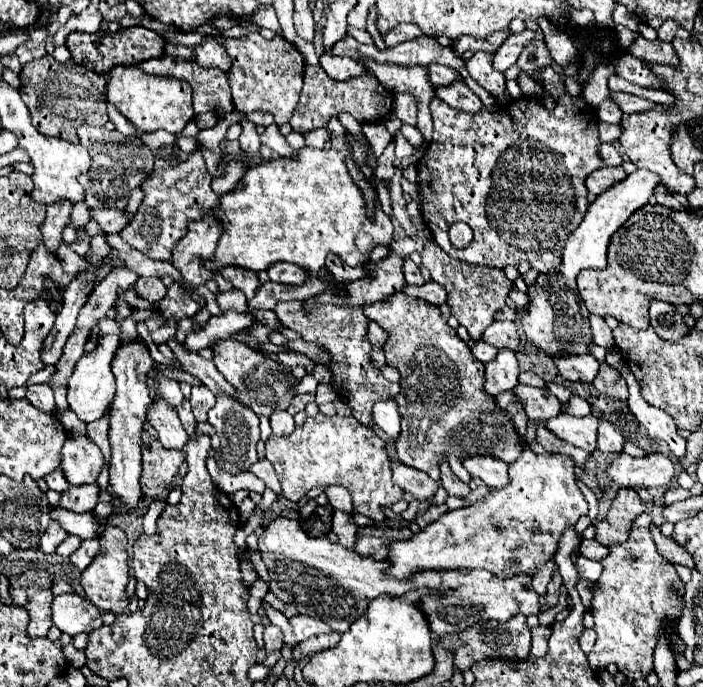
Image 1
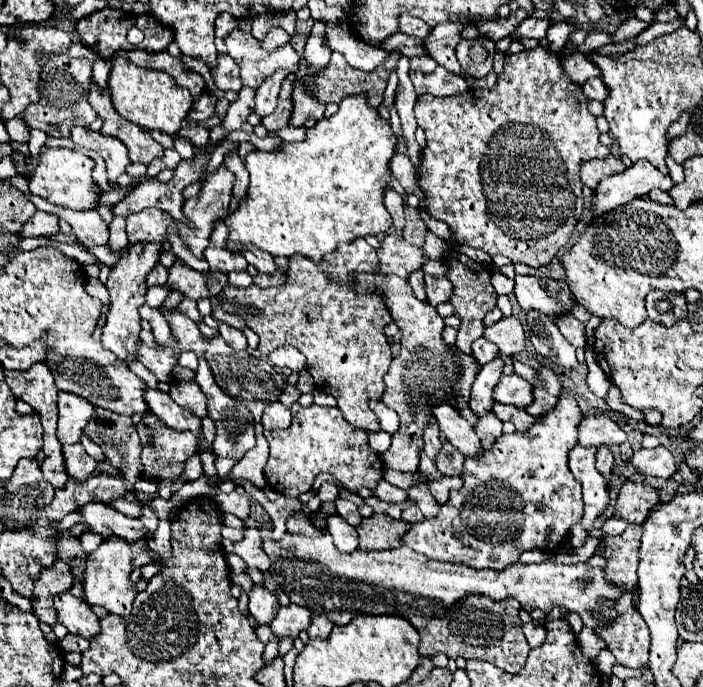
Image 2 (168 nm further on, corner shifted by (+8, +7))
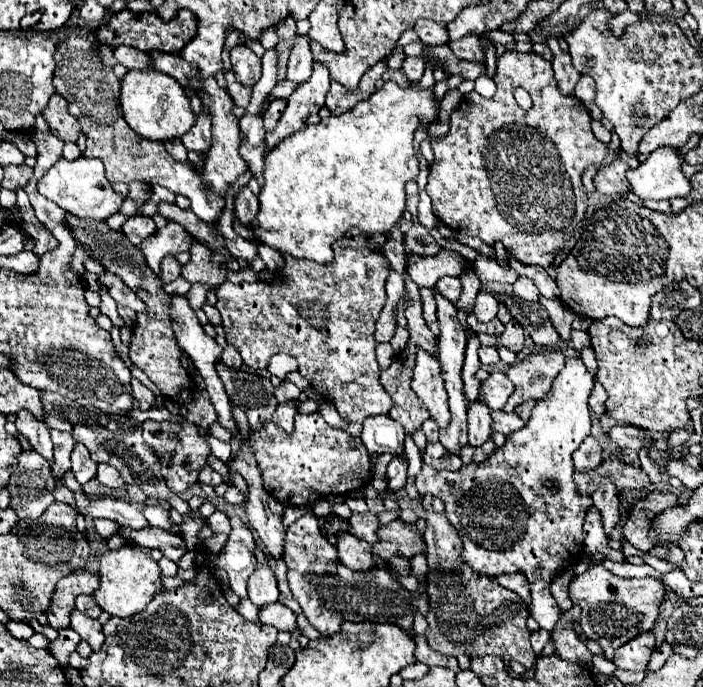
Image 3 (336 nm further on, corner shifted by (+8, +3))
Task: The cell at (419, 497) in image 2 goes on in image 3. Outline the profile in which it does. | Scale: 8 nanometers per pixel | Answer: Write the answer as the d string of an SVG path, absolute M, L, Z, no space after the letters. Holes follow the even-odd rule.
M434 511L426 513L424 543L426 543L426 555L428 555L428 599L430 599L430 611L426 615L428 645L446 657L496 655L496 657L502 657L506 663L518 661L526 669L532 669L536 661L536 653L532 653L530 631L526 627L528 605L514 591L508 591L502 585L498 585L494 579L472 571L472 567L460 559L462 541L444 513L434 513Z

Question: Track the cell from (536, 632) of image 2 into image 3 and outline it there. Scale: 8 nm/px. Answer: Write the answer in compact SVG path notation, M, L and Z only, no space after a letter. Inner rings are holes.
M538 629L538 631L534 631L534 633L532 633L532 649L534 649L534 653L540 655L548 641L550 641L550 633L548 633L546 629Z

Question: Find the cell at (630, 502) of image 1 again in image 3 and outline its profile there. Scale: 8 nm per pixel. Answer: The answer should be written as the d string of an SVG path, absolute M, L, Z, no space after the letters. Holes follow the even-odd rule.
M652 491L646 497L634 501L626 511L628 517L622 527L624 539L642 553L650 551L654 547L654 543L648 537L648 527L652 517L664 511L666 507L674 507L674 505L678 505L678 497L674 493L660 493L660 491Z

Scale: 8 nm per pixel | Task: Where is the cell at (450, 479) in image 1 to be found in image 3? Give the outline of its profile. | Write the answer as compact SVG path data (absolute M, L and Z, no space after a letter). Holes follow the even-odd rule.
M428 419L428 421L424 421L424 425L422 425L422 431L424 431L424 435L426 435L428 443L436 443L436 441L438 441L438 431L440 431L440 427L436 425L436 421L434 421L434 419Z

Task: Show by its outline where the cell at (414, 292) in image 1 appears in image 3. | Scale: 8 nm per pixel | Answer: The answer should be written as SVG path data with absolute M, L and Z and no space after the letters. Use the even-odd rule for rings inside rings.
M442 277L442 279L436 283L434 291L440 293L440 295L444 295L444 297L448 297L448 301L456 303L458 297L460 297L462 285L460 285L460 281L458 281L456 277Z

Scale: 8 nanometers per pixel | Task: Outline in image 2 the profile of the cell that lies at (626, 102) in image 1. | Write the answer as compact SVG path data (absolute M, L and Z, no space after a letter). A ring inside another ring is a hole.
M592 77L582 85L582 91L588 99L596 99L596 101L604 101L604 97L608 95L604 89L604 83L600 81L600 77Z

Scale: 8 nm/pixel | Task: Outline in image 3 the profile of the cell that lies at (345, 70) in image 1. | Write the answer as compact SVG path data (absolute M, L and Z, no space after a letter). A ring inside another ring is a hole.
M236 45L230 51L230 59L232 59L232 69L236 73L236 79L246 85L252 87L258 79L260 79L260 59L256 57L256 53L252 53L252 49L248 49L246 45Z

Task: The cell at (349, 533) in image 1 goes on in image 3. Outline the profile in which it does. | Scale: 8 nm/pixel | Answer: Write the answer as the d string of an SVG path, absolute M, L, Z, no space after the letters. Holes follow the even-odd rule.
M350 533L336 535L336 549L340 561L352 571L366 571L376 565L372 559L372 545L362 539L356 539Z

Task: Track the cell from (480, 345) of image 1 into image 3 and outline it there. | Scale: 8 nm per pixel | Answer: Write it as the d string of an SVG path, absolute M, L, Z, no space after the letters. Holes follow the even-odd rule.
M480 345L478 355L480 355L480 363L484 367L494 367L496 363L500 363L500 357L498 357L496 347L484 347L484 345Z

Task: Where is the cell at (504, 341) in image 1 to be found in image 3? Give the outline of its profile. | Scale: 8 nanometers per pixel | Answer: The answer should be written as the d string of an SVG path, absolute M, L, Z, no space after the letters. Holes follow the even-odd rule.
M508 321L506 329L502 335L492 337L492 335L478 335L478 339L482 341L482 345L492 345L492 347L506 347L514 353L520 353L524 349L524 331L520 325L516 325L516 321Z

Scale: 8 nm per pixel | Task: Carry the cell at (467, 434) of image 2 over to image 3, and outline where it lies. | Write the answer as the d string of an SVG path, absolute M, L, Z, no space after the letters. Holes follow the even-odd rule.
M418 351L412 389L420 397L420 401L424 401L430 417L438 423L438 427L442 427L442 429L448 427L448 421L450 421L448 395L444 391L444 381L440 377L436 357L432 357L424 351Z

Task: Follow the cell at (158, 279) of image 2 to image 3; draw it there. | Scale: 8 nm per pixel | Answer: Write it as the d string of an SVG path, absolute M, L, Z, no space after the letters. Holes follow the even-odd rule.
M164 257L164 261L162 261L162 273L160 273L160 279L164 281L164 283L170 283L170 281L174 281L176 277L180 277L180 263L174 259L174 257Z

